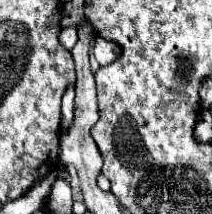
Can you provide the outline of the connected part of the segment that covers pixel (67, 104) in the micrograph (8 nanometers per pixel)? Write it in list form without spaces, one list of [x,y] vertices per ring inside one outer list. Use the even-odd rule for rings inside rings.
[[[68,87],[62,97],[62,125],[68,129],[74,115],[74,87]]]

